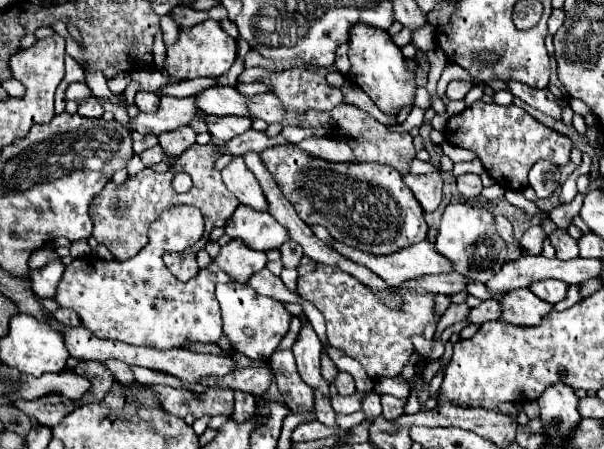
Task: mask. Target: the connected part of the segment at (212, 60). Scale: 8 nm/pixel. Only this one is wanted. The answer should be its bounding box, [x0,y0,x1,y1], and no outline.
[165,20,237,80]

